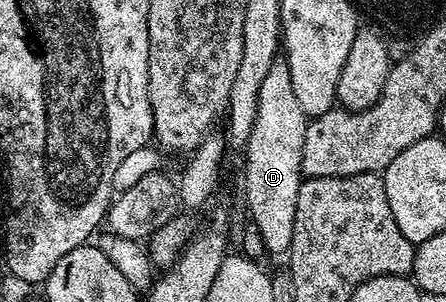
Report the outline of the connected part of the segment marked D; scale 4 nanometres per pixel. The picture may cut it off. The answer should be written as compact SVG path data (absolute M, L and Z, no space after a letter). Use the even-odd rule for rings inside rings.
M278 60L266 72L262 88L258 88L258 116L254 116L254 132L242 151L244 157L244 202L248 205L251 225L262 232L265 251L269 255L287 255L294 236L294 212L298 208L298 188L302 181L302 144L310 119L302 112L290 84L287 61Z

